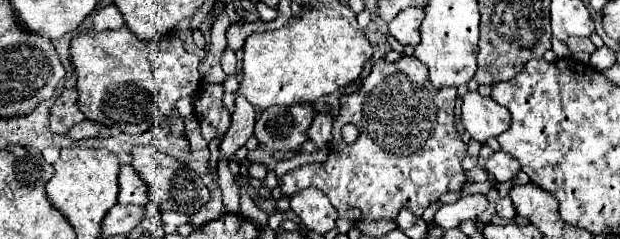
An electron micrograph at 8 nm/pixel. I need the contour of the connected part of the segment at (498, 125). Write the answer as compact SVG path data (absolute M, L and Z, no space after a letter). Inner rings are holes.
M465 92L461 122L473 140L485 144L487 138L499 136L509 128L511 114L505 106L495 104L493 98L485 98L479 92Z

